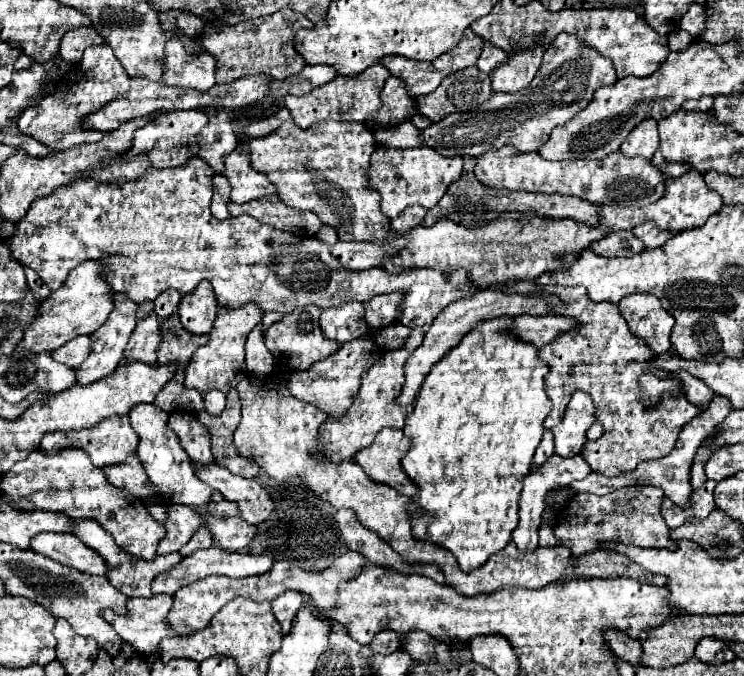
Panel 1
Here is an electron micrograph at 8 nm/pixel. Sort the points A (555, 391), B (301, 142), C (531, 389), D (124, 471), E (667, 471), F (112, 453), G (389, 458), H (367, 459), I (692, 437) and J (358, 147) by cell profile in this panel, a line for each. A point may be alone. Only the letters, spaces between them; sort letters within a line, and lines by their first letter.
A
B J
C
D
E I
F
G H

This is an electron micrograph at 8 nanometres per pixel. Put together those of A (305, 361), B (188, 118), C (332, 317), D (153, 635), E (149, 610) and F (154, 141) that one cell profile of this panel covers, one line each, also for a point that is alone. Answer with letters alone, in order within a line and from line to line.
A
B F
C
D E

